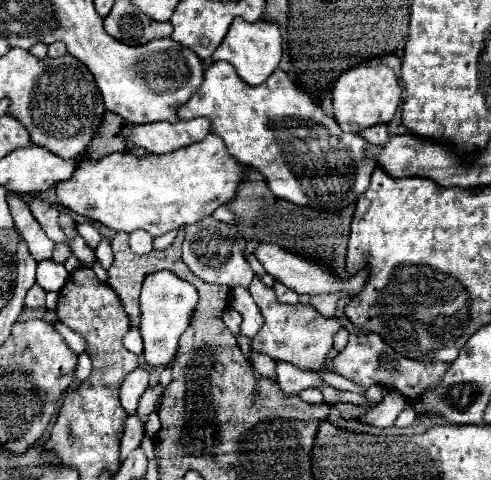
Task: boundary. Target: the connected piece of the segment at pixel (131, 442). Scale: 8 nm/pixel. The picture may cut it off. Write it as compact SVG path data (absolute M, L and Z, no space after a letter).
M137 414L129 416L127 418L127 424L125 424L125 432L123 432L123 438L121 438L121 462L131 454L133 448L137 448L143 440L143 424L141 420L137 418Z

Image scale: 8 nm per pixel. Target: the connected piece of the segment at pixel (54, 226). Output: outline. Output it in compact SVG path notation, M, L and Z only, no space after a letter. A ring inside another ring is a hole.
M33 198L33 204L29 204L29 206L31 206L31 212L33 212L35 220L47 232L47 236L53 242L63 240L63 230L59 228L59 210L53 204L49 204L45 200L39 200L39 198Z

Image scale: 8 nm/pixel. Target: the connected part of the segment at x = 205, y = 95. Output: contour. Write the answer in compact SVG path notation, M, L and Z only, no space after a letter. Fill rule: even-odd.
M227 62L209 64L205 70L205 84L201 84L201 92L193 94L191 100L179 108L179 118L209 118L213 122L213 134L223 138L229 154L237 162L259 170L269 190L277 198L319 210L339 210L355 204L355 200L369 188L369 176L375 168L373 156L365 154L369 142L359 134L341 132L341 128L337 128L337 122L327 116L307 92L303 92L295 82L291 82L291 78L283 70L277 68L259 86L245 84L237 76L235 68Z

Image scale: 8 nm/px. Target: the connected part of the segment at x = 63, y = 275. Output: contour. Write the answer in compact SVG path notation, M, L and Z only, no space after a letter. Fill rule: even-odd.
M41 260L37 264L37 284L45 292L59 292L67 280L69 272L63 264L55 264L53 260Z

